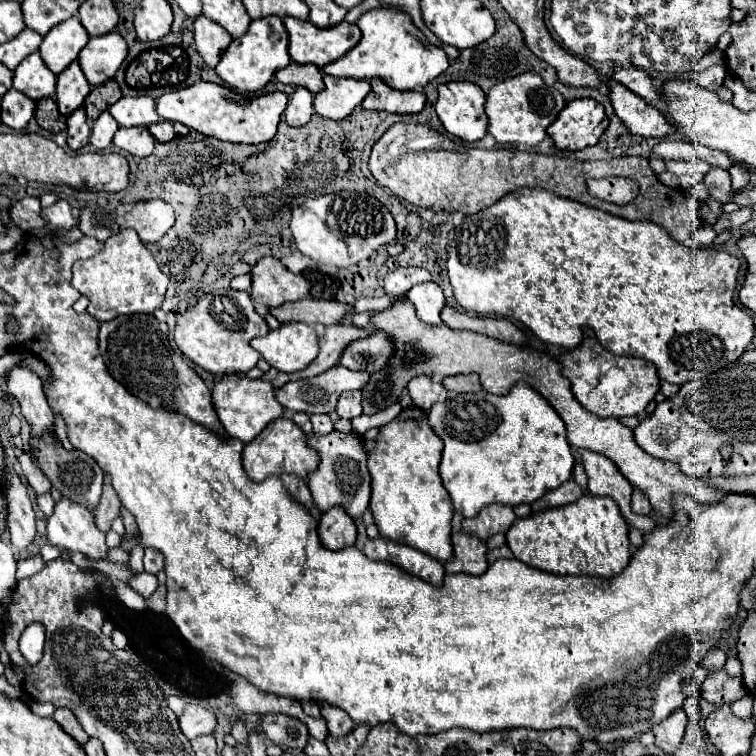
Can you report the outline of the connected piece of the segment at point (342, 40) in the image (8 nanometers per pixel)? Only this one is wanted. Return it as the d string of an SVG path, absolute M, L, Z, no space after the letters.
M284 18L284 26L290 36L288 54L296 64L314 64L324 68L352 50L360 40L358 26L348 22L320 30L308 20Z

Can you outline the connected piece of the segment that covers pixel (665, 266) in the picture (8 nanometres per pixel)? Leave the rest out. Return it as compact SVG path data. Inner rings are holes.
M522 188L514 194L506 194L492 208L488 208L476 216L466 216L464 224L456 230L456 242L448 252L446 268L448 268L450 284L454 288L454 298L466 312L498 314L504 318L514 316L514 320L518 320L526 328L530 328L542 342L558 344L564 348L578 346L582 340L582 326L590 326L594 330L598 342L606 350L610 350L618 356L632 354L632 356L650 360L658 368L660 380L666 380L666 382L678 384L678 386L692 378L708 376L708 374L724 368L730 362L736 362L736 358L742 356L742 352L748 348L748 344L752 342L752 336L754 336L752 318L744 310L740 310L732 300L734 286L738 282L738 268L740 268L740 260L736 256L718 252L718 250L710 250L710 248L702 248L692 254L690 250L684 250L684 246L680 246L674 238L670 238L670 234L662 226L658 226L654 222L644 222L644 220L630 222L630 220L612 216L608 212L590 208L586 204L580 204L576 200L566 200L566 198L554 196L552 192L540 190L540 188Z

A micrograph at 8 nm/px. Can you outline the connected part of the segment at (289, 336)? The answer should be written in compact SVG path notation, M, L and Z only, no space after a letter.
M300 322L282 324L278 330L254 338L250 344L272 368L286 374L308 368L320 350L314 328Z

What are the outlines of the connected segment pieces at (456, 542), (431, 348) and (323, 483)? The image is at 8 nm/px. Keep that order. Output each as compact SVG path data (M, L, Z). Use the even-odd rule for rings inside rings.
M458 532L452 534L452 548L454 548L454 558L444 562L444 570L448 574L472 574L480 576L488 568L486 564L486 544L480 542L476 536Z
M410 300L398 302L392 308L374 314L372 324L382 332L392 334L392 340L396 342L396 358L392 358L392 362L384 370L372 374L368 384L362 388L362 412L364 414L376 414L378 410L388 408L392 402L396 402L400 398L406 384L412 378L422 376L422 374L432 378L432 376L454 376L454 374L476 372L480 376L484 390L498 394L498 396L508 394L510 388L522 380L528 386L532 386L538 394L542 394L554 406L554 410L560 414L560 418L566 424L568 440L572 446L588 448L592 452L598 452L598 454L610 458L618 466L618 470L626 476L626 480L650 498L652 510L658 512L660 516L664 516L666 520L672 518L672 496L674 494L688 494L688 496L696 498L696 502L700 506L716 504L730 494L728 490L714 488L714 486L706 484L704 480L696 480L696 478L684 474L672 462L664 462L664 460L658 460L658 458L652 458L650 454L646 454L644 450L640 450L636 446L636 440L632 438L632 430L628 426L620 424L616 418L598 418L592 412L588 412L586 408L582 408L570 390L570 382L562 376L560 364L552 358L548 362L548 354L544 354L544 352L532 350L528 346L498 342L496 338L468 332L468 330L452 330L446 324L430 326L416 316L414 304Z
M332 430L326 436L312 434L308 440L308 446L316 450L320 462L314 472L306 476L306 484L312 492L314 504L320 512L326 512L334 506L344 508L354 520L360 518L370 502L370 472L366 470L366 450L362 444L362 438L356 434L342 434Z

